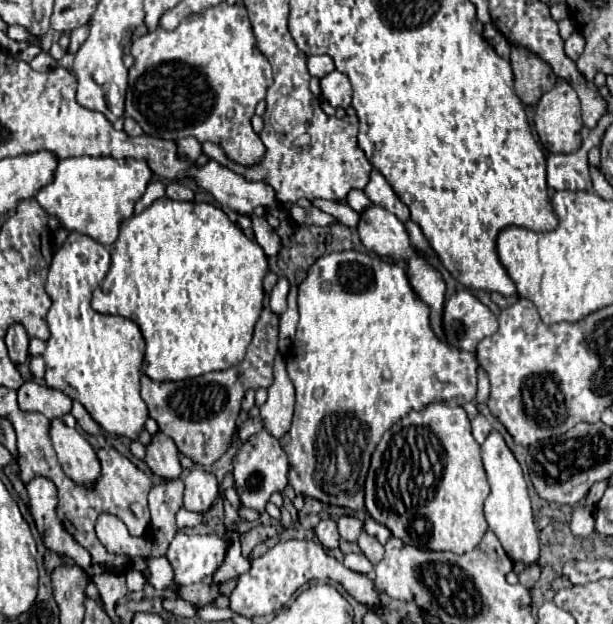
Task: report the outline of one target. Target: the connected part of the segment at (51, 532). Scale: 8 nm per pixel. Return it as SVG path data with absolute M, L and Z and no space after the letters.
M33 478L33 482L29 482L27 486L27 492L29 492L29 508L45 548L59 556L69 556L77 566L87 570L89 552L83 546L77 546L75 538L63 528L61 520L55 514L57 488L53 486L53 482L45 478Z

